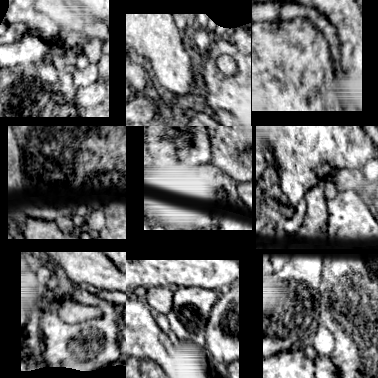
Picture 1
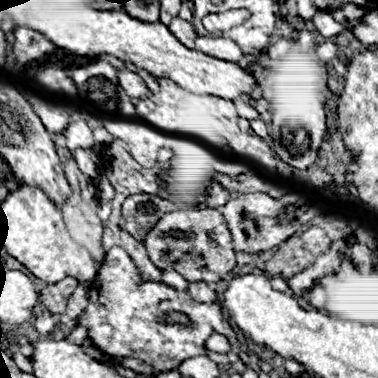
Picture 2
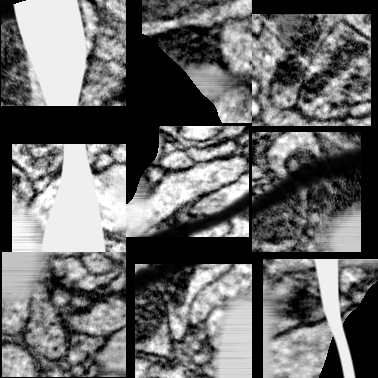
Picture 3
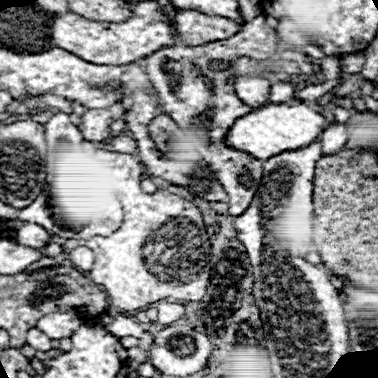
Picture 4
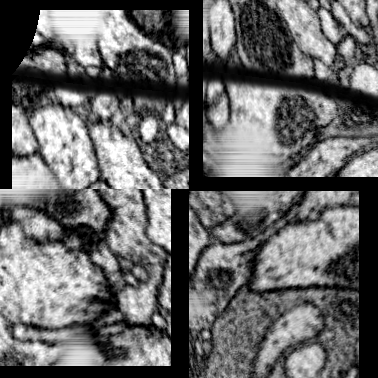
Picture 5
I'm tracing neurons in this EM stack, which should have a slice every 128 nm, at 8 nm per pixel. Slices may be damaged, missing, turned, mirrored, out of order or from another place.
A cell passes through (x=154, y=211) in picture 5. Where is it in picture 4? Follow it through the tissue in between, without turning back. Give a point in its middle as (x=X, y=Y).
(x=265, y=132)

